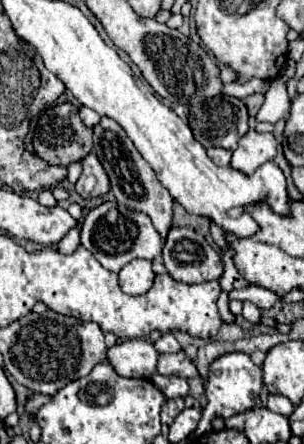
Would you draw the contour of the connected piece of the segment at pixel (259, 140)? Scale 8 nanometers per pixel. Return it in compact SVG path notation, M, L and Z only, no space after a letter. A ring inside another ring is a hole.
M251 129L241 137L239 147L233 151L231 167L245 175L251 175L265 161L273 161L275 153L277 141L273 133L257 133L255 129Z

